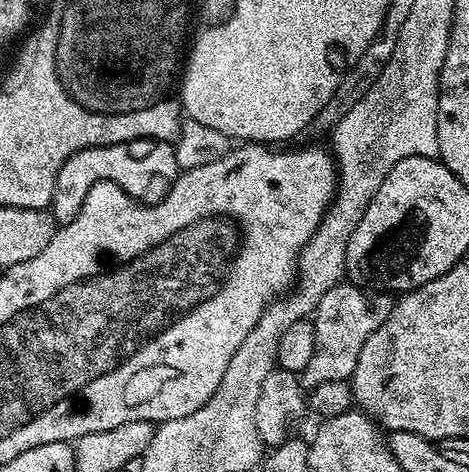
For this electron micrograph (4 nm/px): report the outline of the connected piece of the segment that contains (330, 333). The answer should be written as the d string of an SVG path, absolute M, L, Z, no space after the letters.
M341 283L330 287L326 295L316 305L311 318L314 327L314 353L310 355L310 363L306 363L302 374L305 390L318 387L318 383L334 383L348 381L354 367L358 367L358 355L362 355L362 347L366 347L366 339L390 319L390 311L394 297L388 291L369 291L351 283Z

